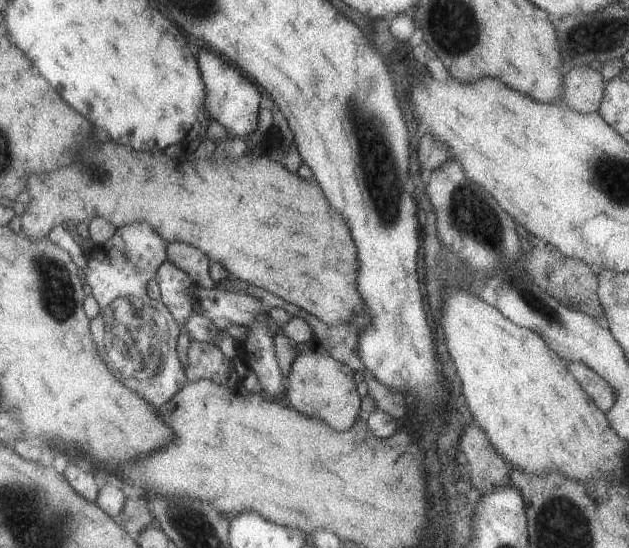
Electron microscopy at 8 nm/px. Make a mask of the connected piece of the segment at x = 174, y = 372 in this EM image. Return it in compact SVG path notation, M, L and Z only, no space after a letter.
M147 223L123 225L114 228L111 239L88 251L87 267L81 271L99 307L98 315L89 319L89 333L93 335L99 359L103 359L107 371L123 387L153 407L167 403L187 383L176 352L181 327L160 299L147 295L147 282L167 259L167 244Z

